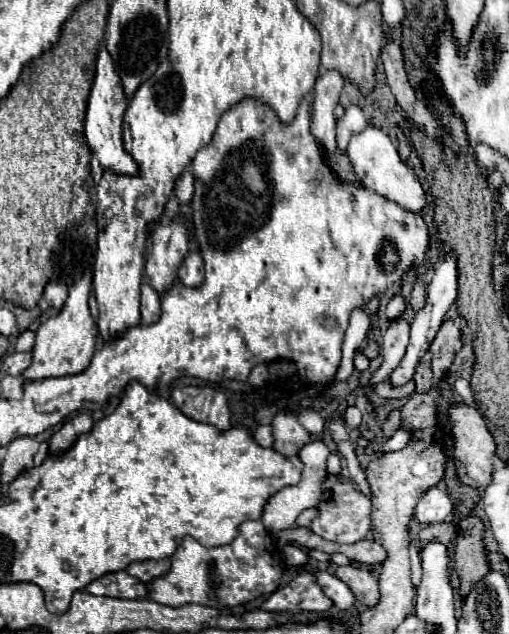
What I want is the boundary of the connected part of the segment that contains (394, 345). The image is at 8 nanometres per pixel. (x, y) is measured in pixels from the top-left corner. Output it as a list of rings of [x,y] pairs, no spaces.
[[[405,319],[391,321],[391,325],[383,337],[383,343],[381,343],[383,361],[381,361],[379,369],[373,371],[373,375],[369,379],[371,385],[377,385],[377,383],[389,379],[389,373],[393,373],[393,369],[401,363],[407,345],[409,345],[409,323]]]

